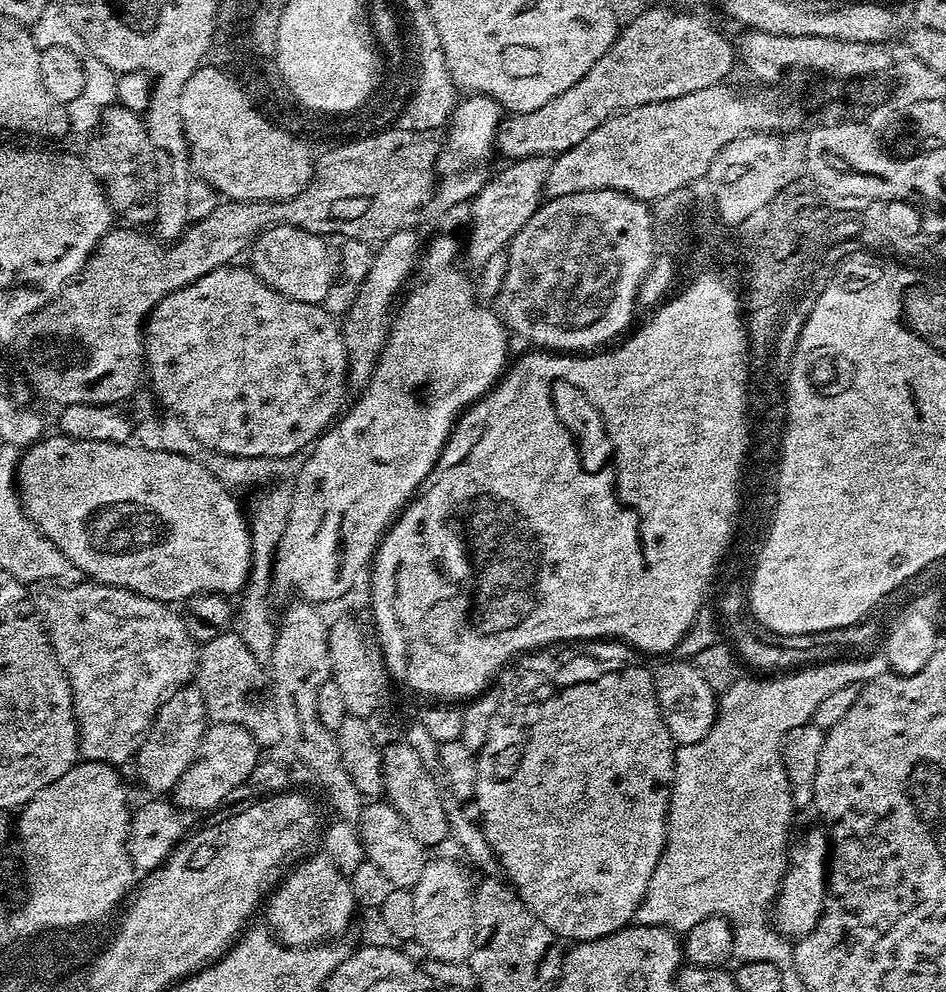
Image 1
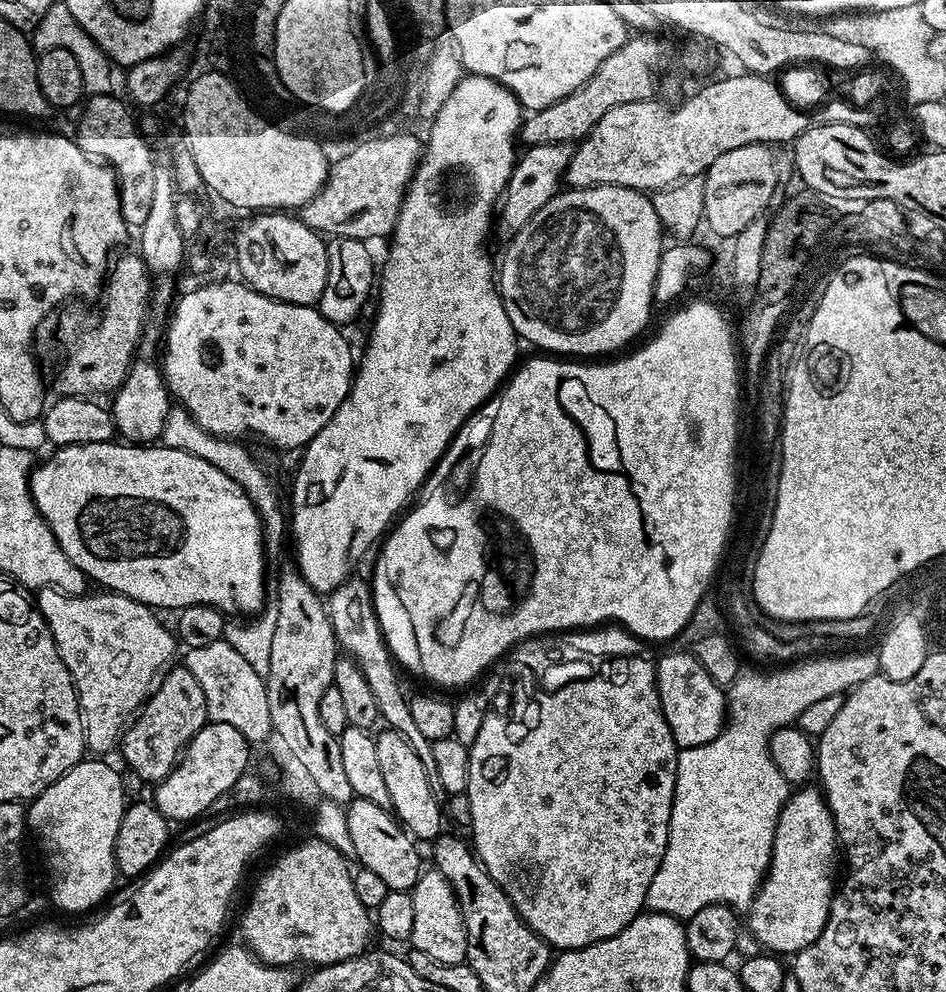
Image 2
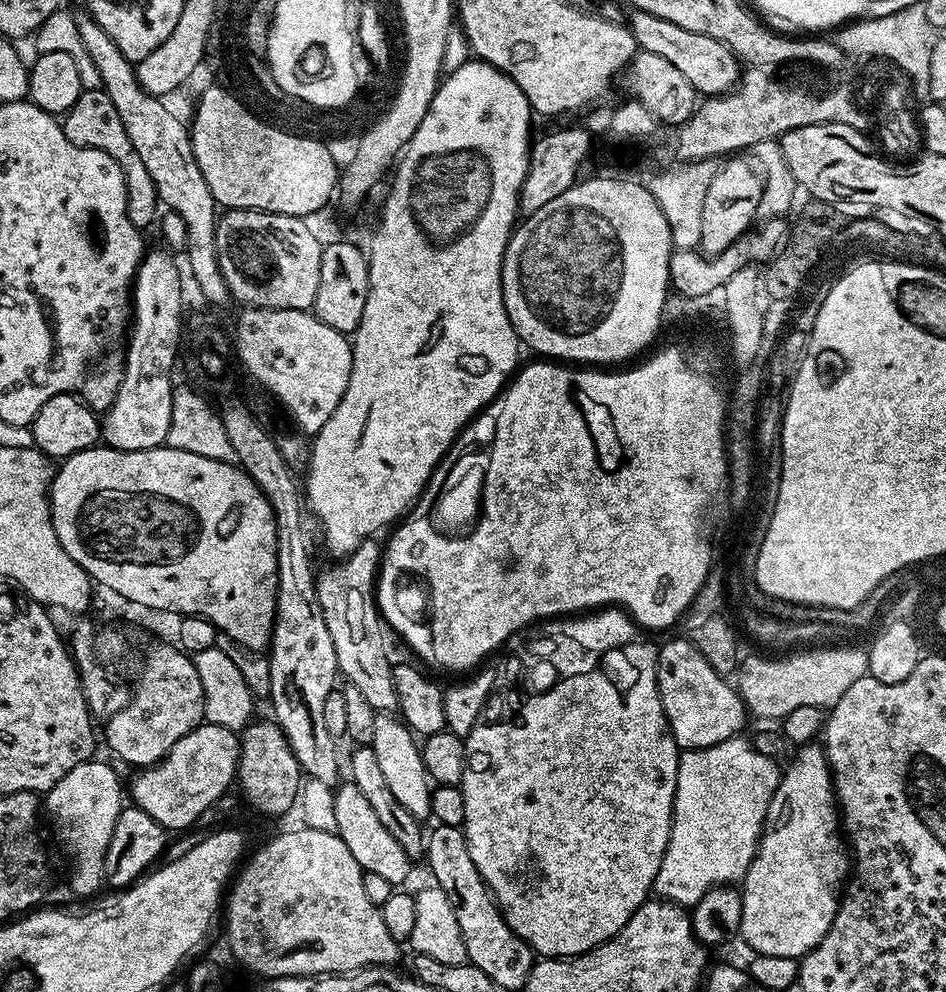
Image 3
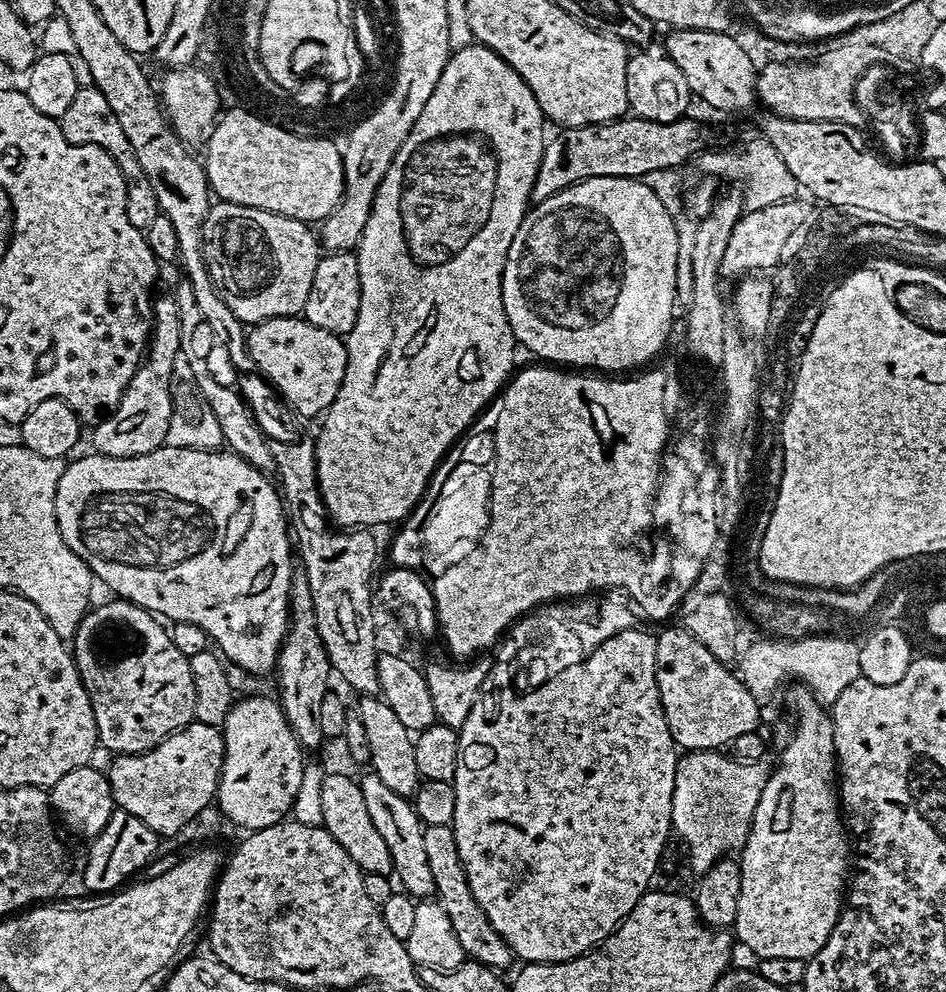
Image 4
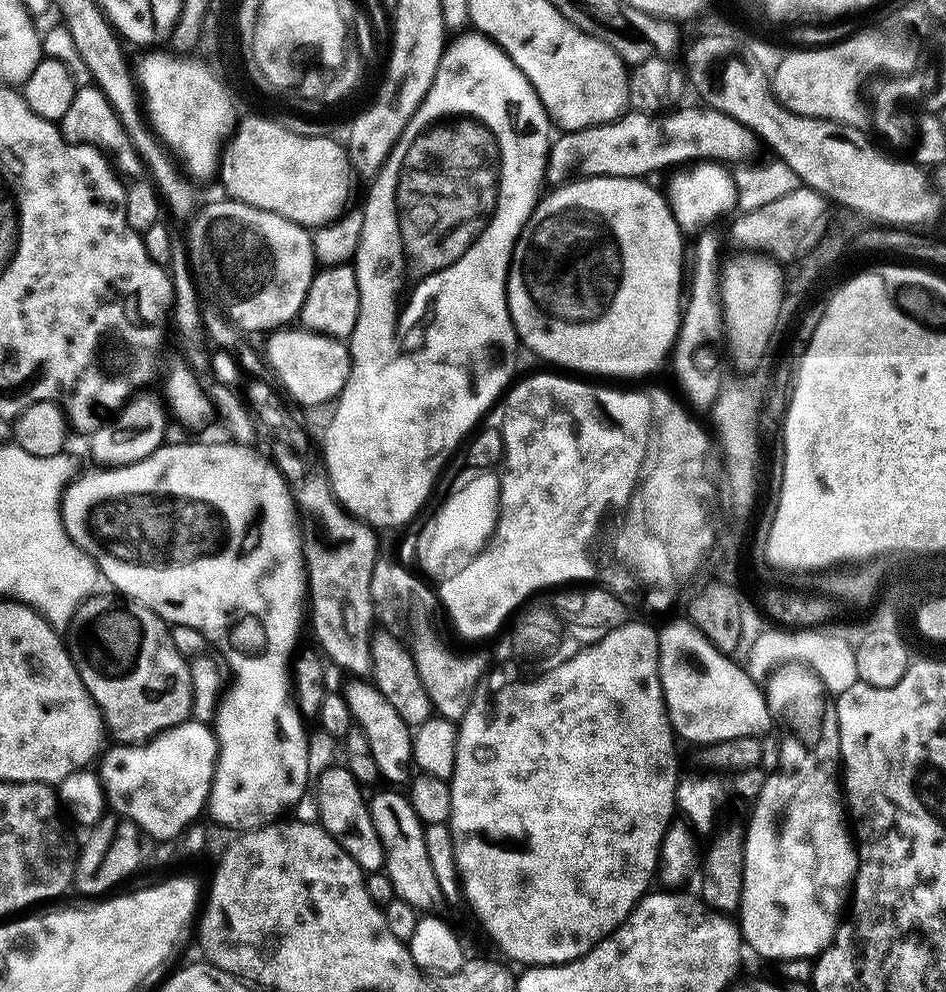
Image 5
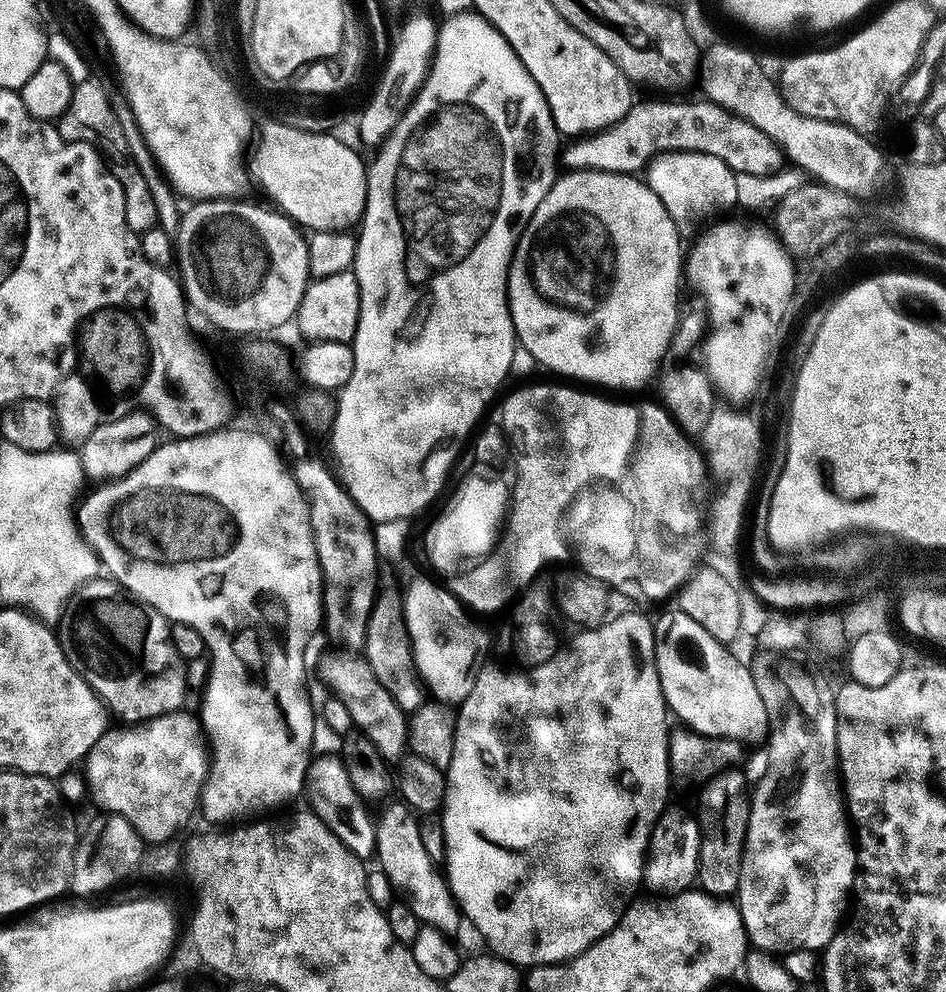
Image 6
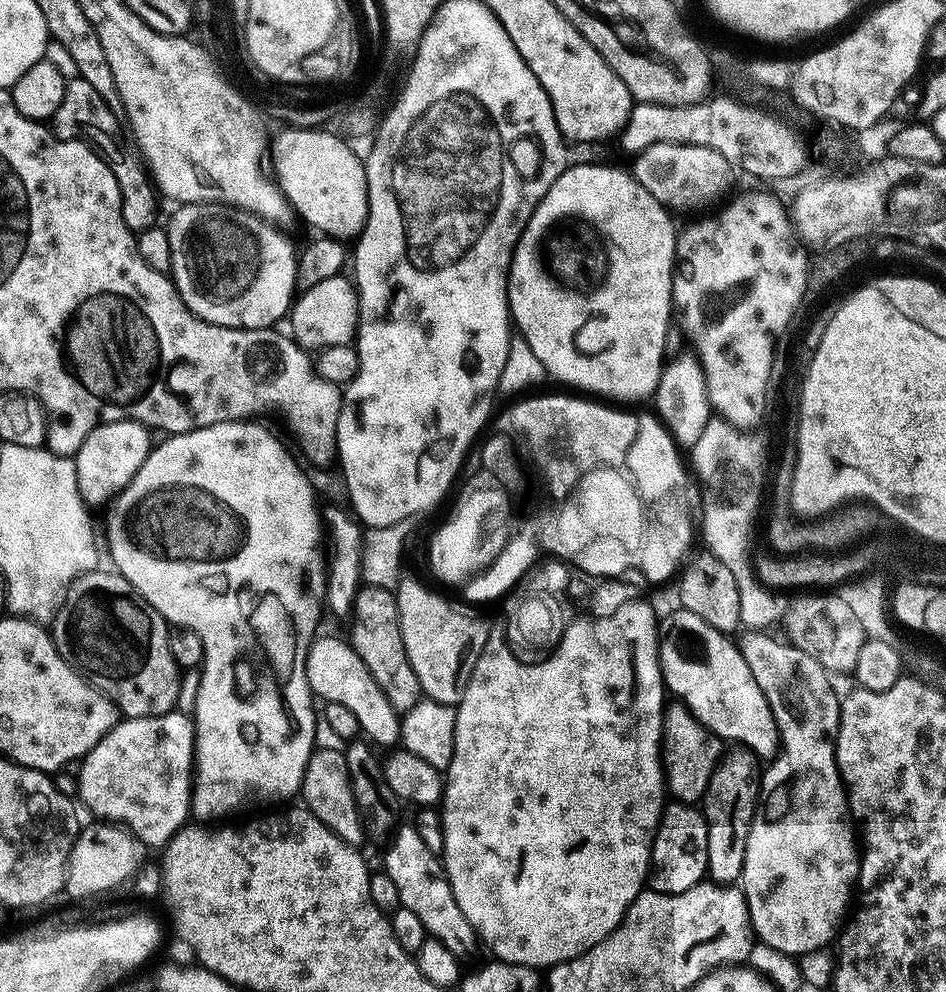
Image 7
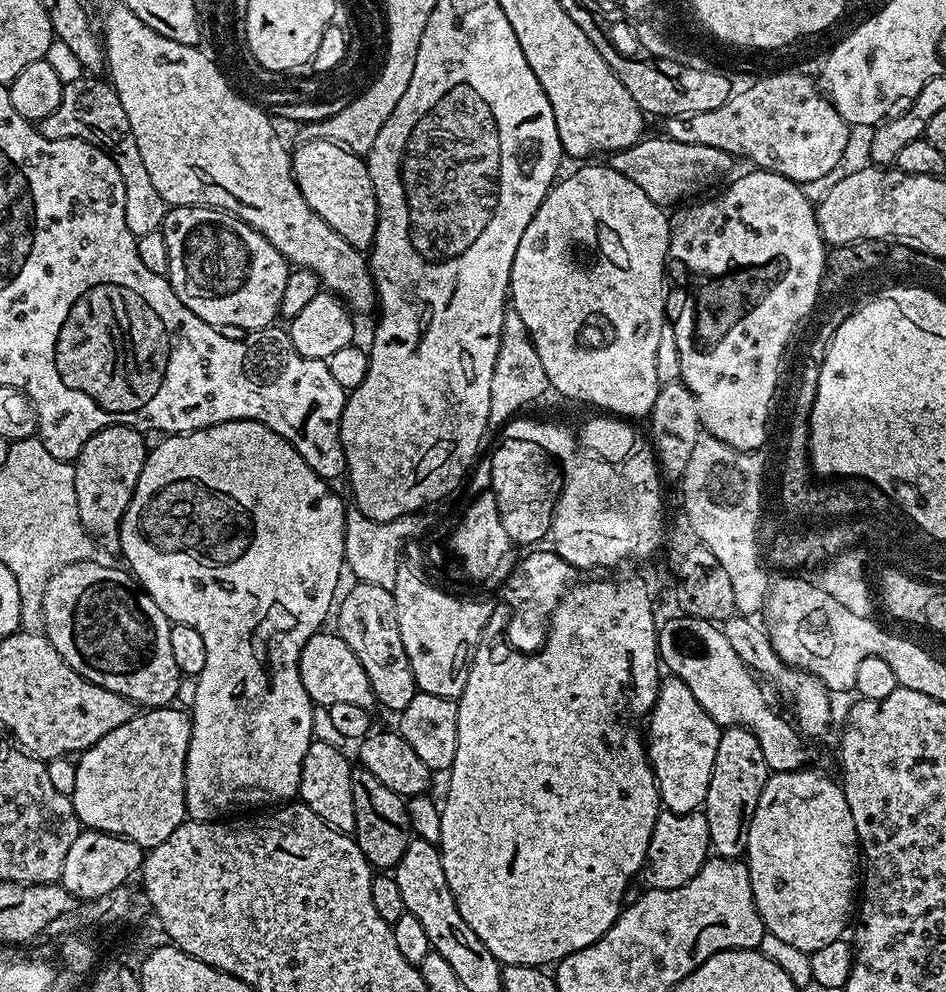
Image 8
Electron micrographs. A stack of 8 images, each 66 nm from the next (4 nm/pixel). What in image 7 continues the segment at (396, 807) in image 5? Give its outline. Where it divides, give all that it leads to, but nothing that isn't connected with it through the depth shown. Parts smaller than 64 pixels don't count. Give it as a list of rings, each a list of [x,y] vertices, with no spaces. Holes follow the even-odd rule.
[[[415,827],[402,828],[391,837],[392,845],[384,856],[382,871],[390,874],[394,886],[398,886],[401,905],[420,919],[422,926],[426,926],[429,937],[448,948],[450,954],[464,958],[467,952],[475,950],[476,944],[478,948],[478,937],[466,914],[458,910],[458,902],[454,898],[451,886],[448,885],[448,875],[444,873],[441,857],[432,852],[430,846],[426,846],[426,842],[422,842]]]

